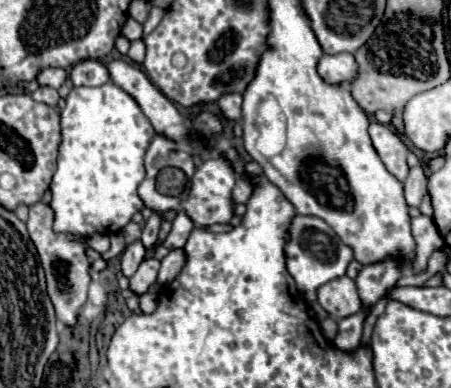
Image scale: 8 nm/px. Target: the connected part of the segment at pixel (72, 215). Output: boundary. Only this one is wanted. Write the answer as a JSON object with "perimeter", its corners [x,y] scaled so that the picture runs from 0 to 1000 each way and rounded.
{"perimeter":[[[239,211],[231,222],[217,222],[217,227],[186,227],[186,222],[160,227],[155,242],[151,242],[151,253],[146,253],[146,273],[137,284],[133,320],[137,320],[137,371],[129,381],[124,443],[120,443],[120,459],[115,459],[115,474],[111,474],[111,490],[115,490],[115,521],[111,521],[111,531],[115,531],[120,552],[124,552],[124,562],[120,562],[120,598],[160,598],[160,603],[182,603],[191,613],[204,608],[204,603],[213,603],[213,598],[222,598],[222,603],[257,603],[257,598],[266,598],[293,567],[293,557],[306,541],[319,536],[319,521],[306,505],[306,479],[319,464],[319,418],[315,418],[319,387],[324,387],[324,376],[333,371],[333,361],[341,351],[337,320],[328,314],[328,304],[319,299],[319,289],[302,268],[302,258],[293,247],[284,247],[275,232],[266,232],[262,222],[253,222],[248,211]]]}

